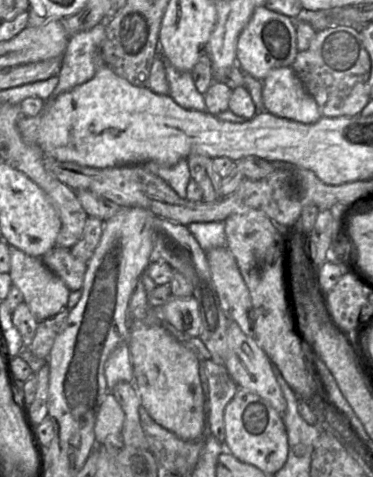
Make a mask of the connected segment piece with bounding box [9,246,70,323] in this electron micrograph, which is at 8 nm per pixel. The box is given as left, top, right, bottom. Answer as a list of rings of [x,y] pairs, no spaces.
[[[9,246],[10,253],[10,276],[12,283],[23,295],[23,303],[30,309],[33,316],[40,323],[66,308],[70,290],[65,283],[48,267],[41,258],[25,254],[14,246]]]

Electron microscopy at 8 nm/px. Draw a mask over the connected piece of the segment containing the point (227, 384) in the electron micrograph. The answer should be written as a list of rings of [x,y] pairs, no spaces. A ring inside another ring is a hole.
[[[212,360],[205,362],[205,373],[209,386],[210,431],[212,436],[220,443],[225,443],[224,412],[239,387],[231,378],[225,366],[218,365]]]

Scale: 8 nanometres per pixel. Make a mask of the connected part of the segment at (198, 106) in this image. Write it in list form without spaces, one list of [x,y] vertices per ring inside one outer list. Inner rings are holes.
[[[164,59],[169,95],[178,105],[188,110],[206,112],[203,94],[193,82],[191,72],[181,71]]]

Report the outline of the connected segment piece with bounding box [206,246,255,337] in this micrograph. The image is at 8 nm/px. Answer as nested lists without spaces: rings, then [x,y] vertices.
[[[224,246],[210,249],[206,252],[206,258],[220,306],[227,319],[235,321],[245,335],[254,337],[252,301],[234,256]]]

